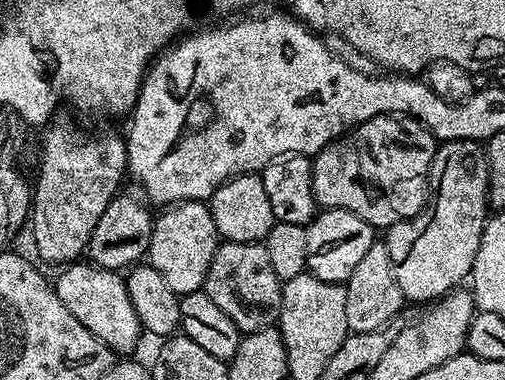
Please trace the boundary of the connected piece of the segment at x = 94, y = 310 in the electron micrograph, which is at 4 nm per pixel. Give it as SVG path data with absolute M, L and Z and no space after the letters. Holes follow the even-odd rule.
M72 262L62 269L59 277L54 277L53 287L57 298L106 348L115 354L131 354L139 344L141 329L137 310L129 302L127 281L118 271L110 268L97 268L90 262ZM123 352L123 353L119 353Z

